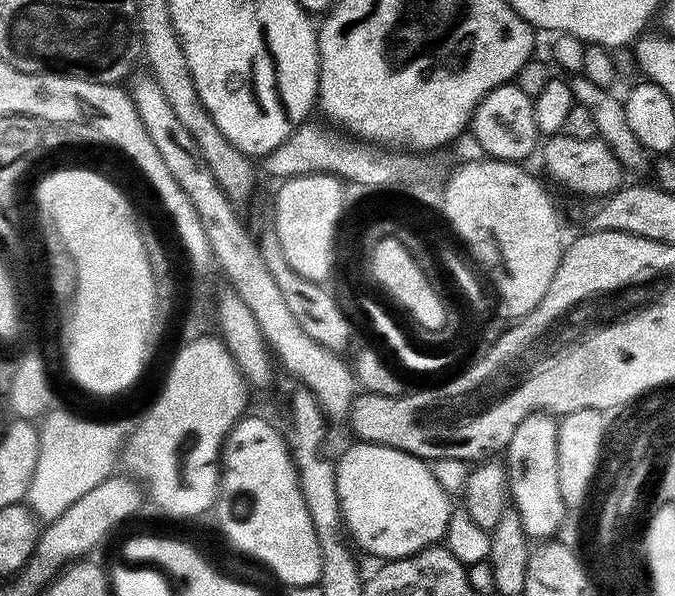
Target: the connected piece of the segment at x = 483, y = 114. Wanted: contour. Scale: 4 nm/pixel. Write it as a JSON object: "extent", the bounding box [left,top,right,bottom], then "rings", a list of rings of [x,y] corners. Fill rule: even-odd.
{"extent":[470,82,538,162],"rings":[[[512,82],[490,90],[490,94],[480,99],[479,106],[472,111],[470,132],[476,135],[476,140],[484,151],[481,153],[487,154],[493,160],[524,162],[535,148],[537,151],[538,133],[532,101],[533,97],[524,94]]]}

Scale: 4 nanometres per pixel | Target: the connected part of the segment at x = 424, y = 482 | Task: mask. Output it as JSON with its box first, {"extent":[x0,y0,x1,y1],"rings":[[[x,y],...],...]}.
{"extent":[336,443,454,562],"rings":[[[353,443],[344,453],[339,453],[336,485],[344,528],[356,535],[361,550],[377,556],[377,561],[387,562],[439,545],[446,534],[454,504],[436,480],[435,471],[402,449]]]}

